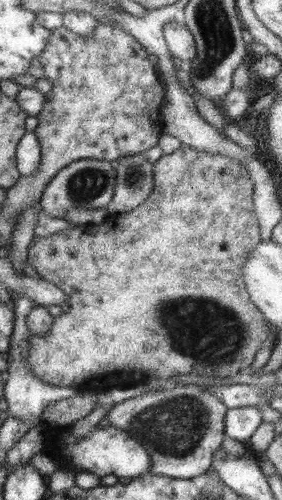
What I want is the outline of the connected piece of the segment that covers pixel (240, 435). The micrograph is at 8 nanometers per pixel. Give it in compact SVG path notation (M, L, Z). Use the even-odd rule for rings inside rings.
M257 407L228 408L224 431L227 437L247 444L262 421L262 412Z

